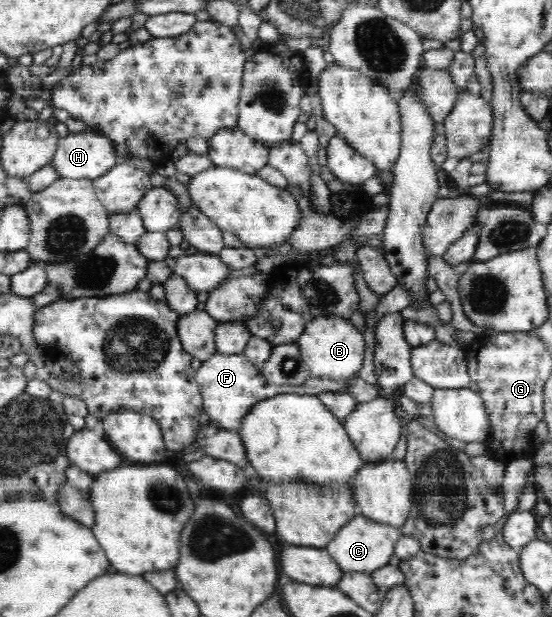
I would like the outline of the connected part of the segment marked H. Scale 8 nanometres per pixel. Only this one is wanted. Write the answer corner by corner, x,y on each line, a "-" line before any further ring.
88,132
69,134
59,139
51,164
60,178
96,179
116,165
114,145
103,135

